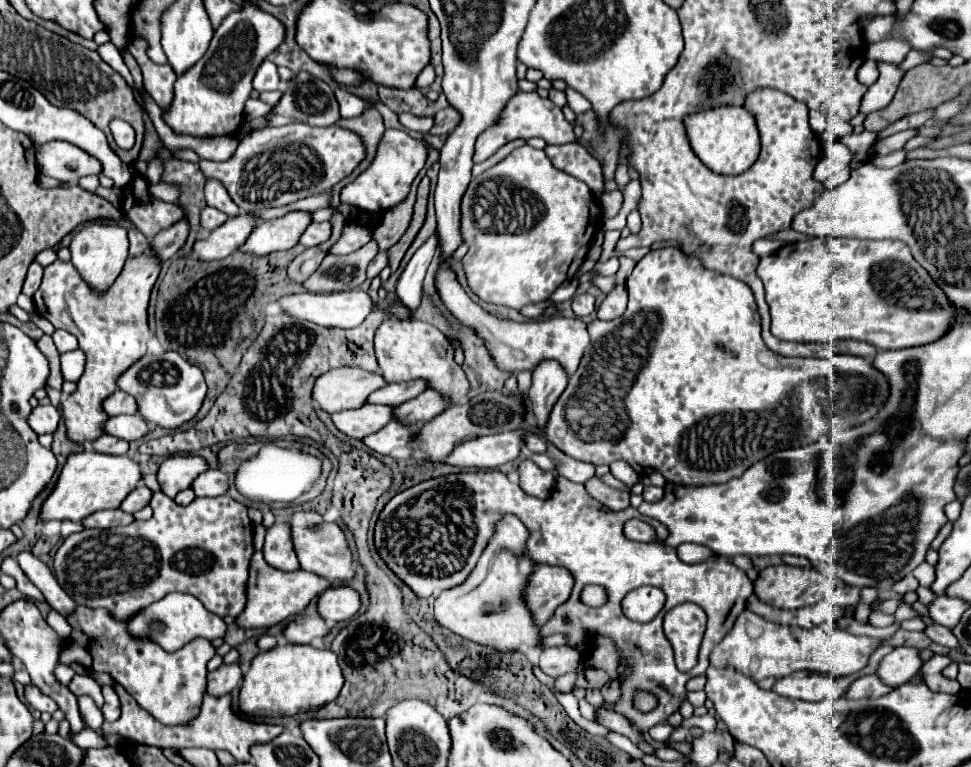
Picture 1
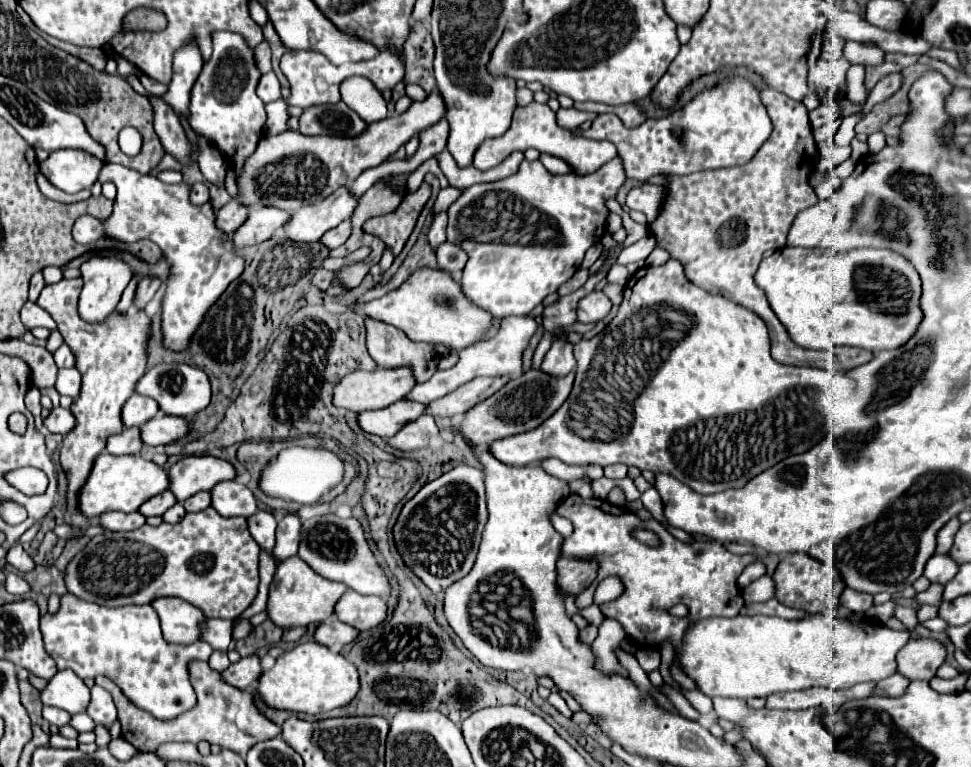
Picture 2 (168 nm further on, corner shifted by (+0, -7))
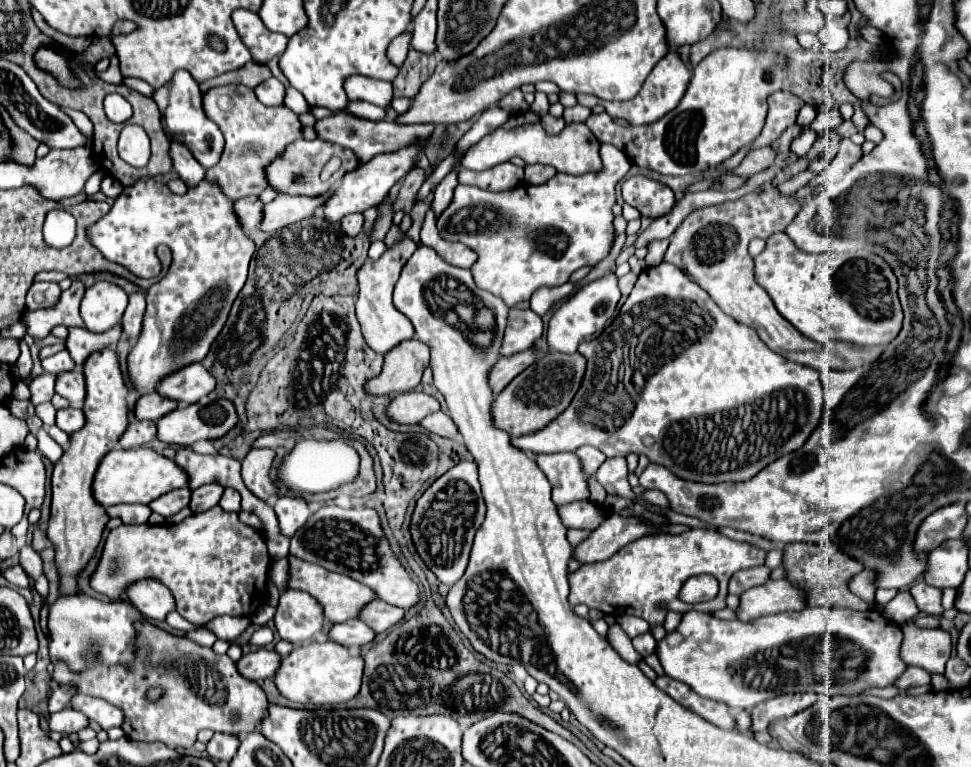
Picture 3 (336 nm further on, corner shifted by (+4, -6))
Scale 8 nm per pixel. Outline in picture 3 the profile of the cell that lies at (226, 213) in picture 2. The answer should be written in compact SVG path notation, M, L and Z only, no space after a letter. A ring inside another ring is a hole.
M250 195L250 197L242 197L234 203L234 209L236 209L236 215L240 217L242 225L246 231L252 231L260 225L262 221L262 201L256 197L256 195Z

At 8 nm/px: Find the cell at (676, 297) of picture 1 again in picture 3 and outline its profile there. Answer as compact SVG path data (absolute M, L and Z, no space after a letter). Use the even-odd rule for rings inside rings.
M660 263L642 271L612 325L596 337L596 343L586 341L578 351L588 359L588 369L574 401L548 427L532 435L514 437L512 443L518 449L532 453L562 453L592 445L606 457L626 457L626 453L634 451L664 465L682 479L722 483L754 477L778 457L800 449L820 425L808 423L808 367L790 363L770 351L754 329L736 323L722 313L700 285L690 281L670 263ZM594 349L602 353L602 361L606 359L606 363L612 363L612 359L616 361L618 357L618 363L624 369L622 381L614 393L600 391L598 383L606 381L606 377L594 377ZM616 407L624 407L626 411L622 413Z

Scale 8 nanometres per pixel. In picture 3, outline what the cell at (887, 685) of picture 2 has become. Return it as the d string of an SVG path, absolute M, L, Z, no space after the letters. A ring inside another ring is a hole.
M908 667L904 671L904 675L900 675L900 681L896 681L898 689L910 689L910 687L918 687L918 685L930 685L930 675L926 673L926 669Z

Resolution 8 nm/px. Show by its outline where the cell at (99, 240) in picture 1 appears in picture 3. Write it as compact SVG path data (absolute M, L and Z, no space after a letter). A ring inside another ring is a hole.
M98 281L86 289L82 299L82 319L92 333L104 333L120 323L120 317L128 305L128 295L114 283Z

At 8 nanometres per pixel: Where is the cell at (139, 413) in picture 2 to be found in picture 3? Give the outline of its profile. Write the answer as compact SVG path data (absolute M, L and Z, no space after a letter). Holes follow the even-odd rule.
M150 393L150 395L144 395L136 401L134 413L136 413L136 419L158 421L164 413L170 413L176 407L178 407L178 401L172 401L168 397L160 397L158 393Z

